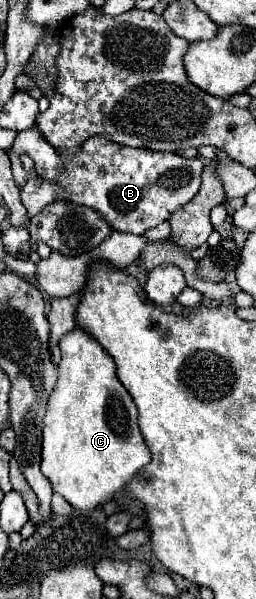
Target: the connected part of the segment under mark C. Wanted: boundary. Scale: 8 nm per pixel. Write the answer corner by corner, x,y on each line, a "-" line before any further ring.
81,328
67,332
61,342
59,380
49,398
47,414
43,420
43,460
41,472
49,478
53,492
61,494
75,510
89,512
105,504
117,490
123,490
129,480
151,460
151,452
141,436
137,424
137,408
125,386
119,382
113,358

